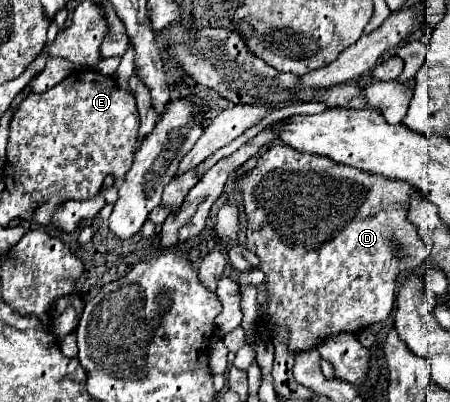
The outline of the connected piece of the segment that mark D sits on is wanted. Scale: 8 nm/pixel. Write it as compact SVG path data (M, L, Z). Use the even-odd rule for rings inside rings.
M272 145L264 153L260 153L256 167L250 173L244 173L240 179L240 191L244 193L244 209L248 215L248 249L260 257L260 269L266 273L266 283L258 285L258 303L268 301L268 311L264 317L258 317L258 333L272 335L280 325L290 327L290 343L292 351L306 351L320 345L330 333L358 333L366 327L384 321L394 305L394 289L400 275L408 271L416 271L430 255L430 247L418 241L416 227L408 221L408 201L414 191L412 183L404 183L402 179L384 179L384 175L372 175L370 171L360 171L356 167L332 163L332 159L324 159L318 155L300 155L292 151L288 145Z

